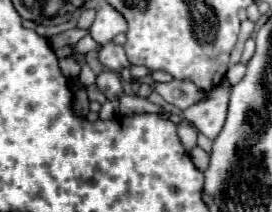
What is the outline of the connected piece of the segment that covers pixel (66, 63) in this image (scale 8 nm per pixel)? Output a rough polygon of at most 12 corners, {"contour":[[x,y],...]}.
{"contour":[[61,58],[63,76],[75,80],[81,66],[73,58]]}

